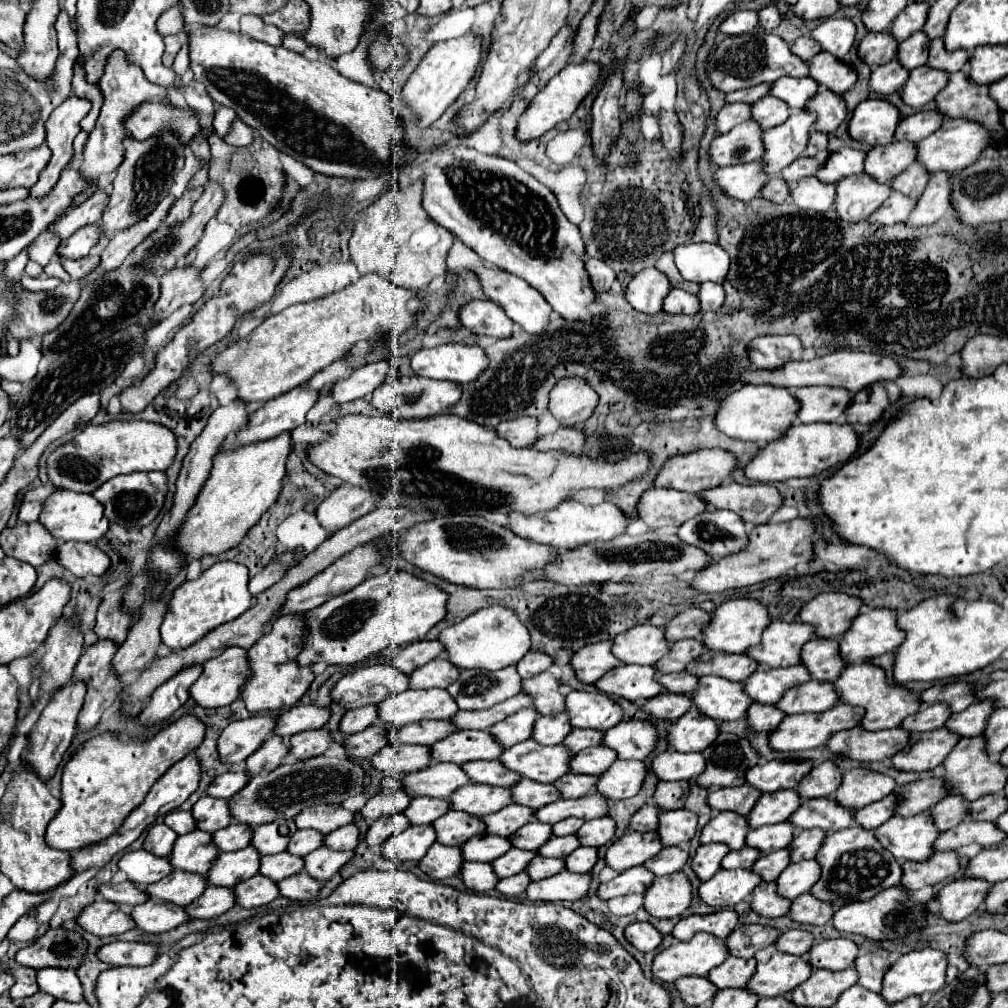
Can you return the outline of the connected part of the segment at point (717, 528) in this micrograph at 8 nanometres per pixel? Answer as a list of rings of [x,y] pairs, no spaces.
[[[717,509],[693,517],[679,527],[679,537],[689,543],[705,549],[715,561],[739,553],[749,543],[749,525],[737,513]]]

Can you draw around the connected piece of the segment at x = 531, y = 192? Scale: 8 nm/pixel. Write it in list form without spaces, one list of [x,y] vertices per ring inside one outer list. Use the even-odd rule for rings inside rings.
[[[463,145],[435,149],[433,157],[427,159],[425,163],[403,167],[399,177],[403,175],[407,175],[411,183],[417,179],[425,181],[423,209],[429,213],[433,221],[437,221],[439,225],[449,229],[457,239],[469,245],[481,259],[525,279],[553,305],[553,309],[565,321],[587,323],[587,325],[593,323],[593,313],[589,307],[595,303],[597,295],[591,287],[591,281],[583,263],[585,243],[581,243],[581,233],[577,225],[569,223],[567,217],[561,213],[557,199],[553,197],[547,185],[537,181],[533,175],[529,175],[517,163],[509,159],[479,153]]]

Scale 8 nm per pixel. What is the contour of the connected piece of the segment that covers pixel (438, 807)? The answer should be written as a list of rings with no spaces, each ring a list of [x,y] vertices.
[[[415,797],[403,815],[409,819],[411,825],[429,825],[447,811],[449,811],[447,801],[431,799],[431,797]]]

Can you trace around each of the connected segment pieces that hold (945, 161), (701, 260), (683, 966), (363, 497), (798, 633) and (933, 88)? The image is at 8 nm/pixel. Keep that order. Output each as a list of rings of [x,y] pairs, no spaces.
[[[943,121],[933,135],[915,143],[917,163],[921,163],[929,173],[959,171],[965,165],[971,165],[979,157],[981,149],[985,149],[985,133],[981,133],[977,125],[969,125],[969,121]]]
[[[687,243],[673,249],[675,265],[687,281],[723,283],[729,271],[729,255],[717,243]]]
[[[697,933],[691,941],[679,941],[659,951],[653,959],[651,973],[665,983],[673,983],[685,975],[705,977],[727,957],[729,953],[723,941],[717,941],[717,937],[709,937],[707,933]]]
[[[341,485],[339,489],[331,491],[331,495],[317,507],[315,515],[319,525],[327,531],[327,535],[333,535],[337,529],[347,527],[355,519],[373,511],[375,503],[377,503],[375,491]]]
[[[771,621],[763,631],[763,637],[757,645],[745,649],[743,653],[757,661],[757,665],[765,669],[773,667],[789,667],[801,663],[799,653],[801,645],[813,637],[813,627],[805,623],[787,623],[787,621]]]
[[[927,65],[909,71],[909,79],[901,87],[901,101],[909,107],[921,109],[931,103],[937,93],[947,85],[949,73],[941,73],[937,69],[929,69]]]

